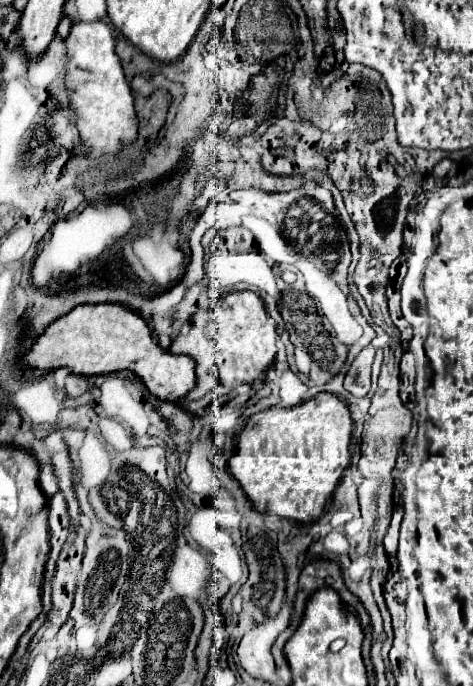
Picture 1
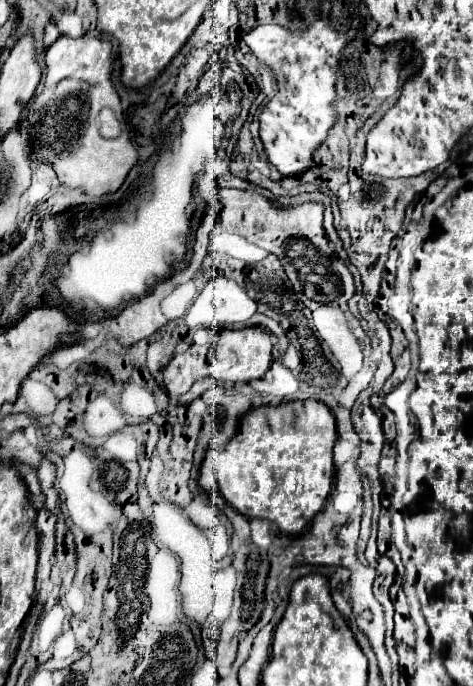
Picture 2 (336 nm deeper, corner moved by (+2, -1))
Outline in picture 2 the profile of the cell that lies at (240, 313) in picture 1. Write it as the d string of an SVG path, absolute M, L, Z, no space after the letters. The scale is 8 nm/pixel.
M254 326L244 330L222 330L216 342L216 364L212 366L212 378L222 382L250 382L264 378L266 370L272 366L272 340L270 336Z

